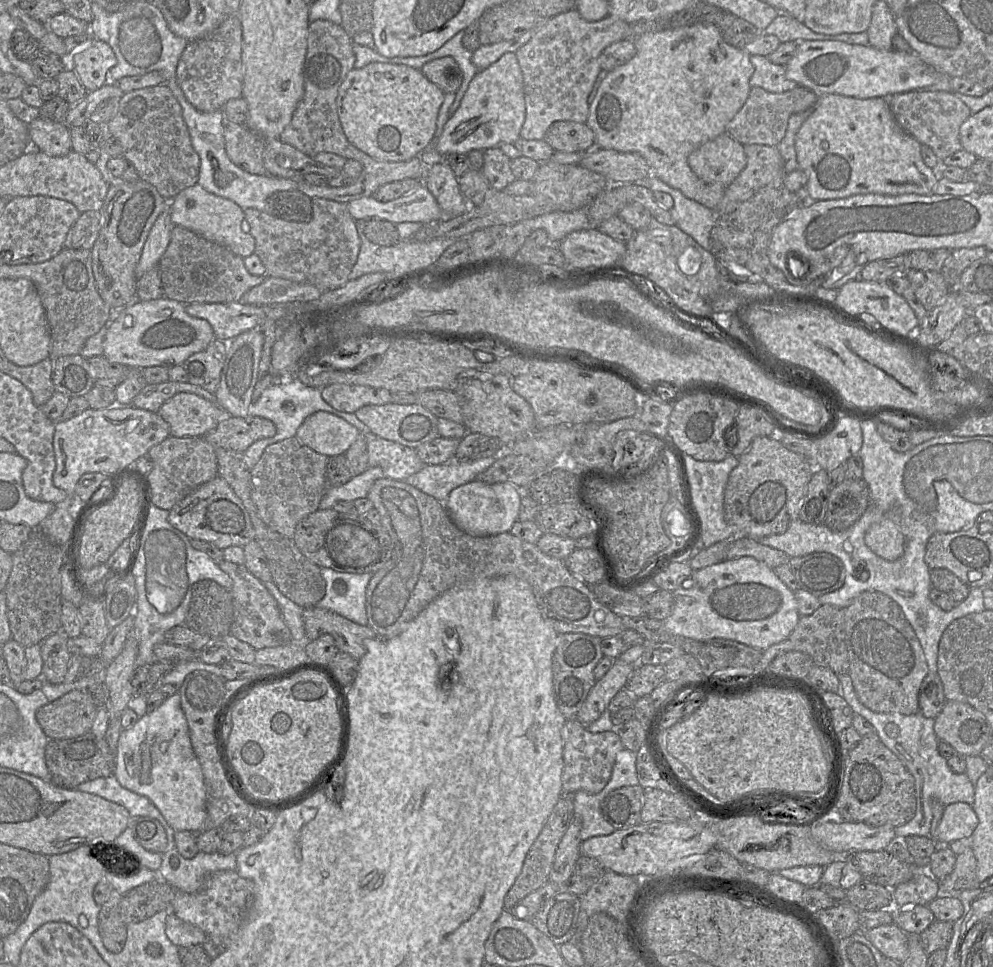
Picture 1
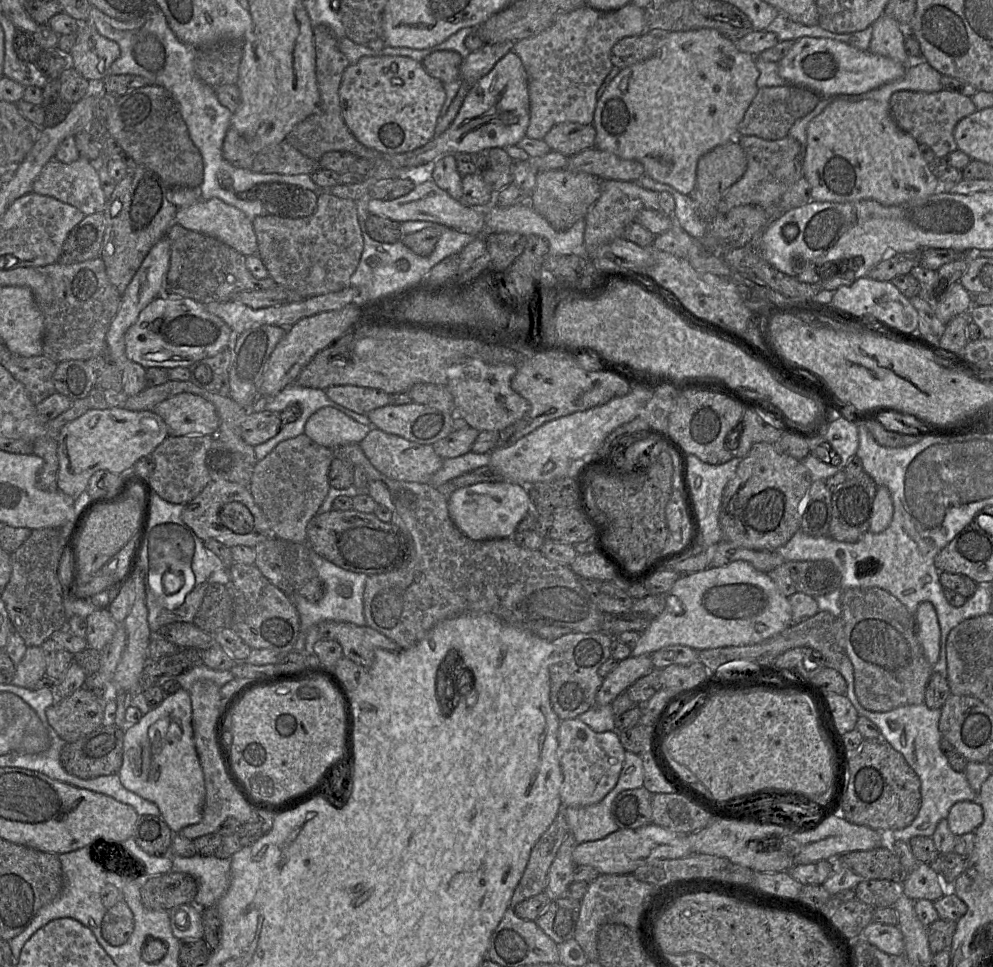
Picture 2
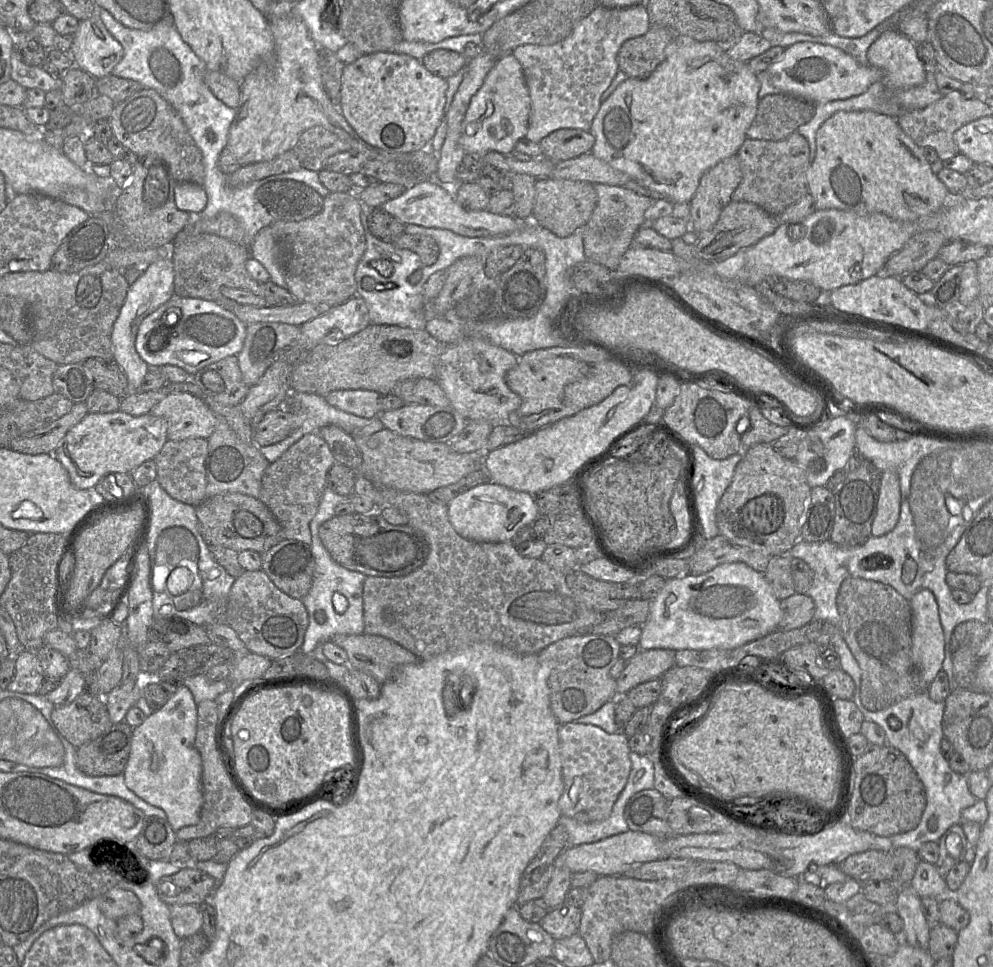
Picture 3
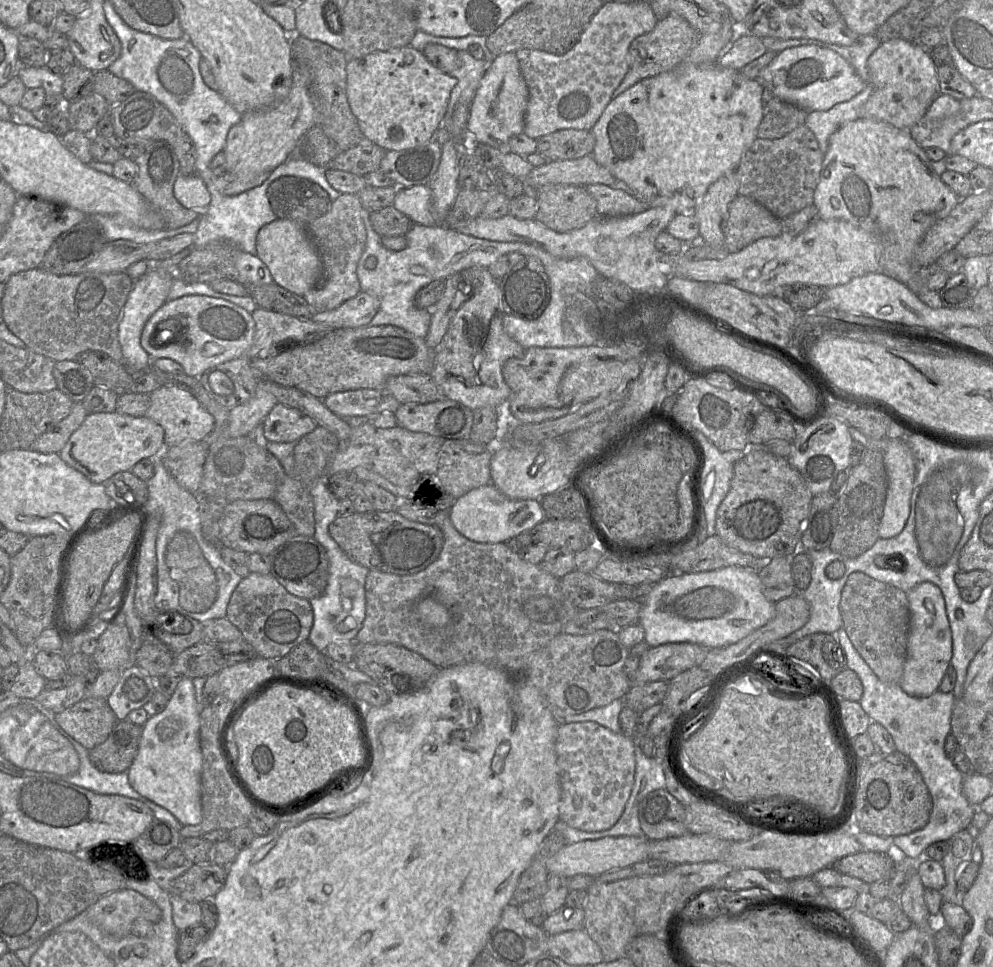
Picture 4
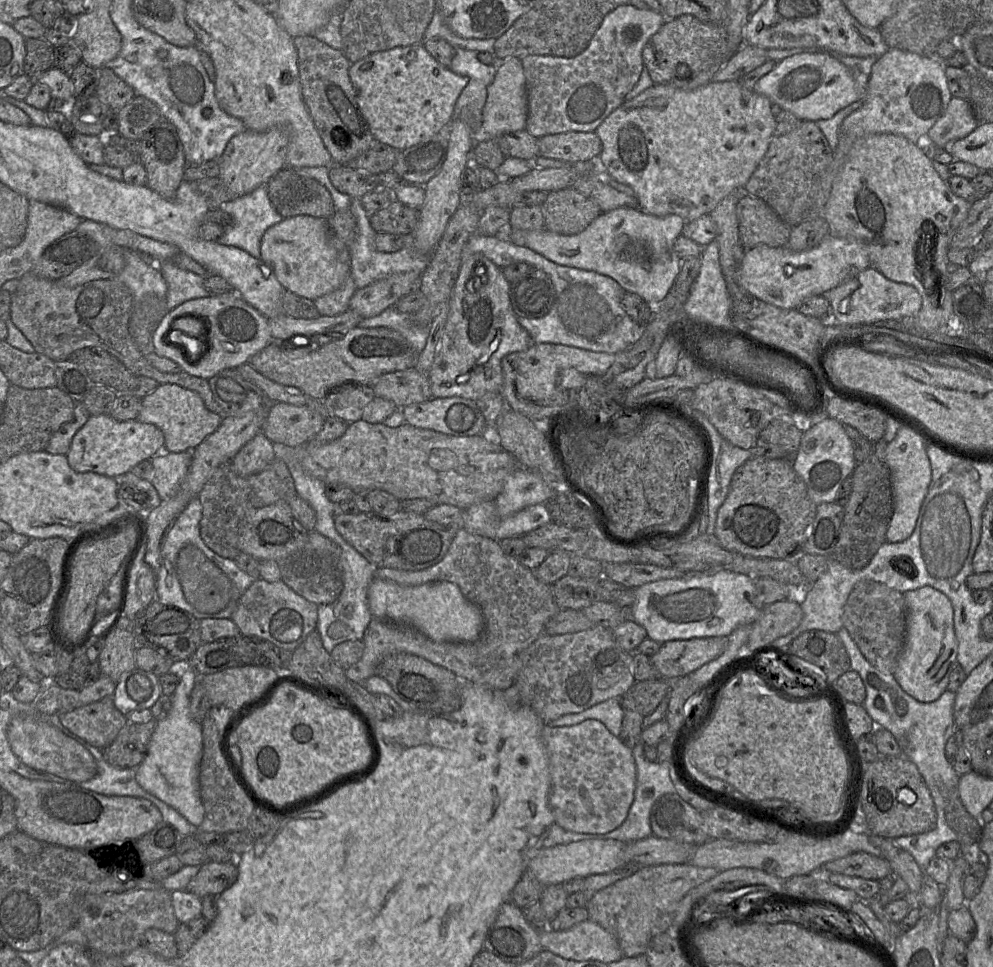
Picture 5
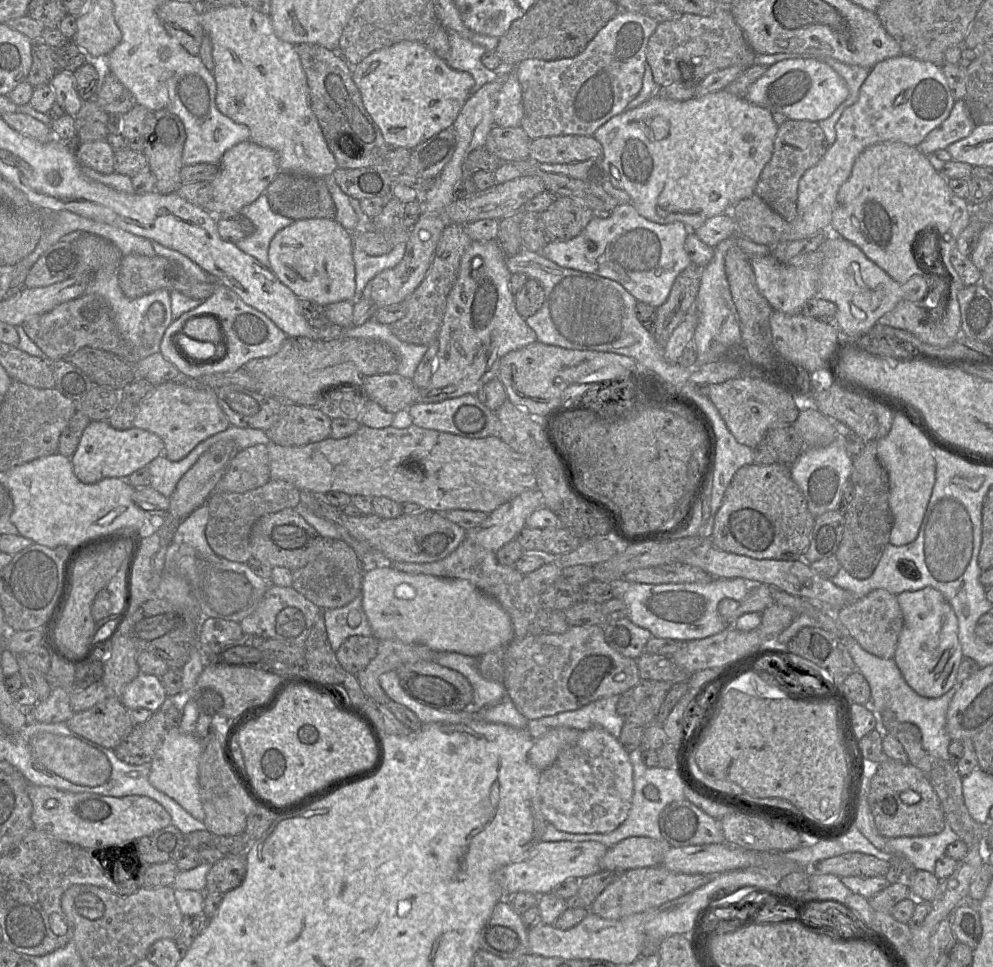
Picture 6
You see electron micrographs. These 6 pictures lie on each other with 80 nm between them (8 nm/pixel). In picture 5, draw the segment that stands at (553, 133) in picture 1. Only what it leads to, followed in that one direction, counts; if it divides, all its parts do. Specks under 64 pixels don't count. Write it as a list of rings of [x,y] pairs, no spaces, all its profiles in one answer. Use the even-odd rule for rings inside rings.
[[[564,132],[538,139],[539,155],[567,162],[596,160],[602,152],[602,142],[593,132]]]

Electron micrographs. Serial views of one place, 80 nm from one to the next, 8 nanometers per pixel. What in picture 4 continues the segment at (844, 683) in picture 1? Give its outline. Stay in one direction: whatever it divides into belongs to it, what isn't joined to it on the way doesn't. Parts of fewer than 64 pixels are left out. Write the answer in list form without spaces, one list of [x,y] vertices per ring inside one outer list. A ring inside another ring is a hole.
[[[842,627],[835,633],[844,655],[846,668],[854,671],[863,686],[859,701],[872,722],[882,725],[891,735],[896,750],[906,755],[919,770],[932,800],[932,810],[927,825],[915,832],[895,837],[882,837],[863,831],[855,831],[855,837],[863,850],[883,854],[896,854],[918,862],[925,856],[926,848],[940,841],[949,841],[956,833],[966,830],[973,819],[976,807],[968,802],[962,792],[964,775],[944,755],[946,737],[951,734],[951,714],[955,695],[936,691],[928,697],[913,697],[905,693],[899,684],[882,682],[860,656]]]

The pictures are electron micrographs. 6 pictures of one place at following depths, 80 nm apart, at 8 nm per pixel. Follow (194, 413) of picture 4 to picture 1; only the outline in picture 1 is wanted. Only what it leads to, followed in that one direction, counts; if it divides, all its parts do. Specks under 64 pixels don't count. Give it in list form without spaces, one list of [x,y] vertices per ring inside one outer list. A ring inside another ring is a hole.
[[[190,392],[175,394],[157,413],[169,424],[174,437],[204,437],[228,415],[219,404]]]

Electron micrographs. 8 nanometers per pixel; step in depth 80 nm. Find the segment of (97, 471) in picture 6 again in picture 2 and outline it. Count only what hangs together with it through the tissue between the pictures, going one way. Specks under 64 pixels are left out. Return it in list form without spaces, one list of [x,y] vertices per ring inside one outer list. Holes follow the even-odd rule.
[[[122,405],[103,410],[89,409],[80,417],[65,424],[58,434],[58,489],[74,499],[86,499],[88,498],[86,488],[89,479],[96,471],[107,470],[114,473],[130,473],[134,464],[140,458],[151,455],[168,435],[166,423],[153,411],[133,411]]]

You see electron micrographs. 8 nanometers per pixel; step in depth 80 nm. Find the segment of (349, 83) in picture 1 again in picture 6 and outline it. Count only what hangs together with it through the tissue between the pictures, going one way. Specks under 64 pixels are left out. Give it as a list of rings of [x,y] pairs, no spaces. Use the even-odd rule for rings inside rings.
[[[401,41],[372,52],[352,68],[352,77],[385,142],[408,149],[452,127],[475,84],[470,73],[452,69],[419,41]]]

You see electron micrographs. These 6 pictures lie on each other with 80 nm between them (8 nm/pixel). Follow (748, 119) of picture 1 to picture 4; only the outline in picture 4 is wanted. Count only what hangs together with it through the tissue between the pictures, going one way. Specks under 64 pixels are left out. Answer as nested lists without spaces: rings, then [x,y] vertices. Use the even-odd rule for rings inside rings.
[[[776,97],[764,103],[763,118],[758,127],[757,137],[779,139],[805,124],[808,112],[794,104]]]

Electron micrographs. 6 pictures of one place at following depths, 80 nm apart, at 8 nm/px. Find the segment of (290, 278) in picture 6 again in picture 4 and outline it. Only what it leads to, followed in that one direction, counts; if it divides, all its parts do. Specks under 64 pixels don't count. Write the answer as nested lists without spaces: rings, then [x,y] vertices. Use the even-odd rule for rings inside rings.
[[[277,219],[264,225],[256,236],[256,256],[268,267],[275,284],[299,296],[303,297],[322,280],[321,257],[306,224]]]

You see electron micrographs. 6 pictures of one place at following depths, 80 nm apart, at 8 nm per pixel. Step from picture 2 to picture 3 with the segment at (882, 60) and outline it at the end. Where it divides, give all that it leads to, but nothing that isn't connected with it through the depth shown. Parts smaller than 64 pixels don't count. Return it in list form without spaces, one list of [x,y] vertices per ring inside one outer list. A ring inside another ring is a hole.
[[[799,42],[786,48],[782,58],[768,69],[772,84],[779,93],[802,98],[813,104],[828,103],[859,96],[874,83],[883,80],[883,72],[872,65],[861,65],[851,55],[830,45]]]

